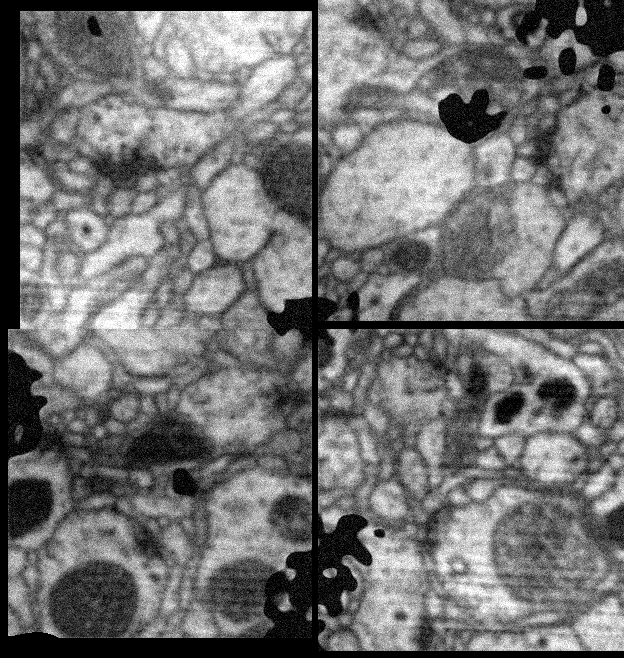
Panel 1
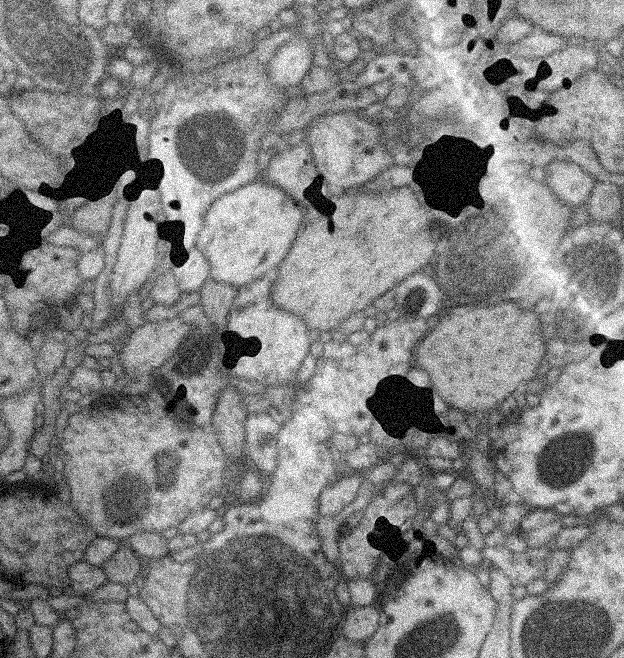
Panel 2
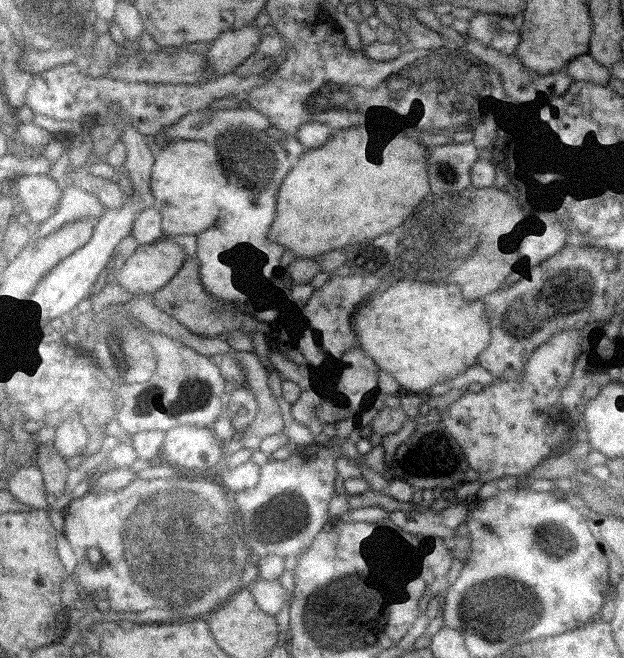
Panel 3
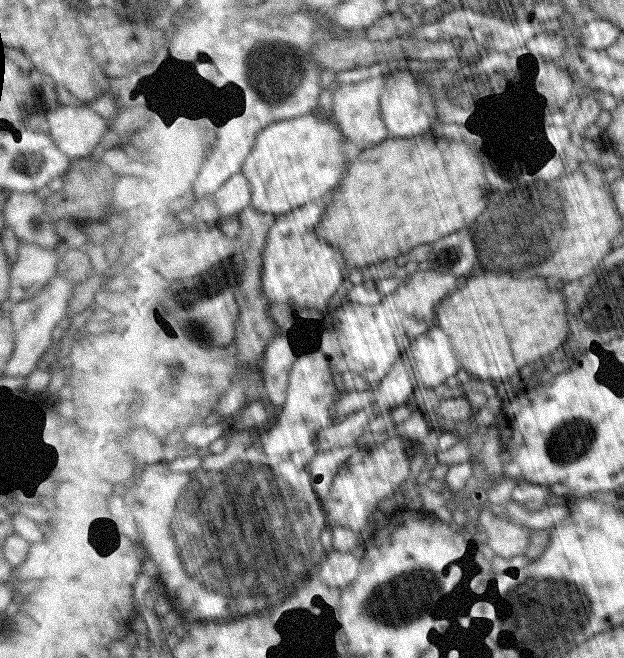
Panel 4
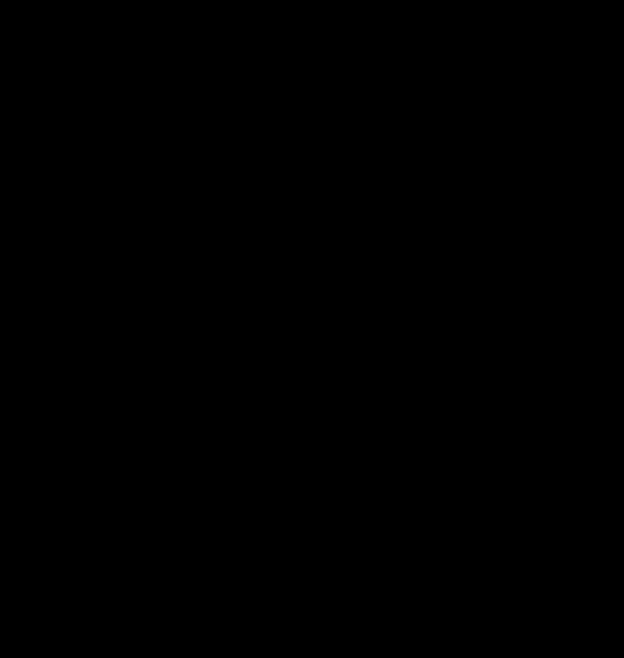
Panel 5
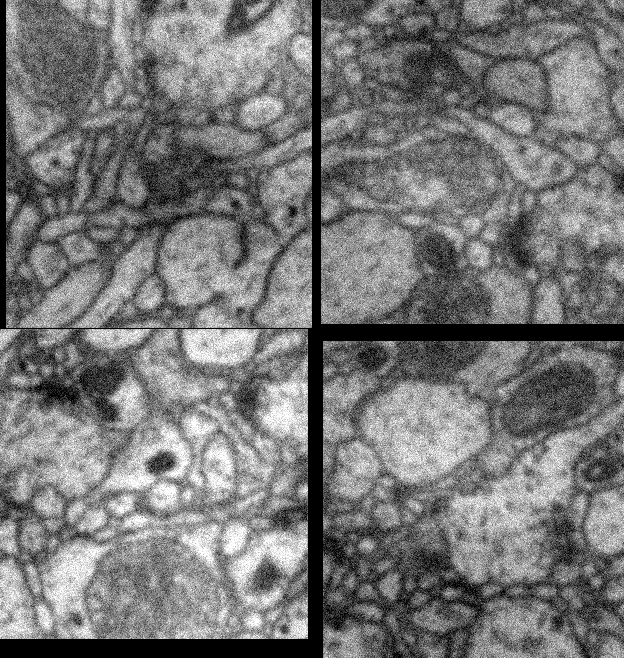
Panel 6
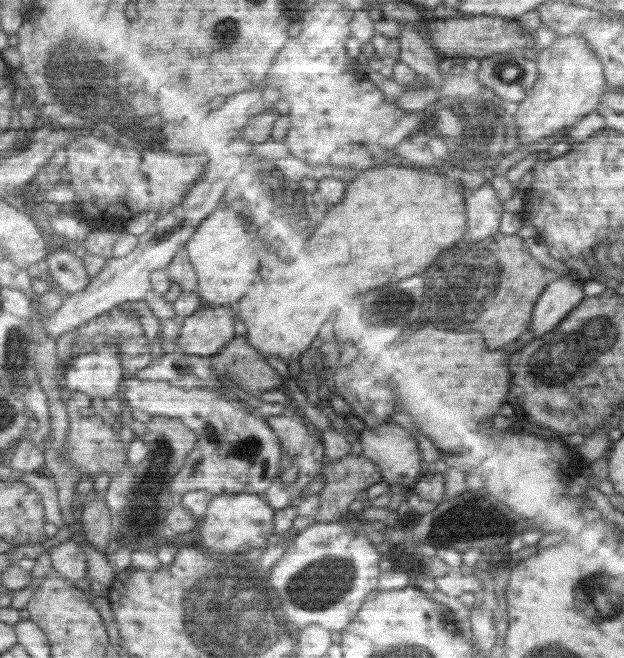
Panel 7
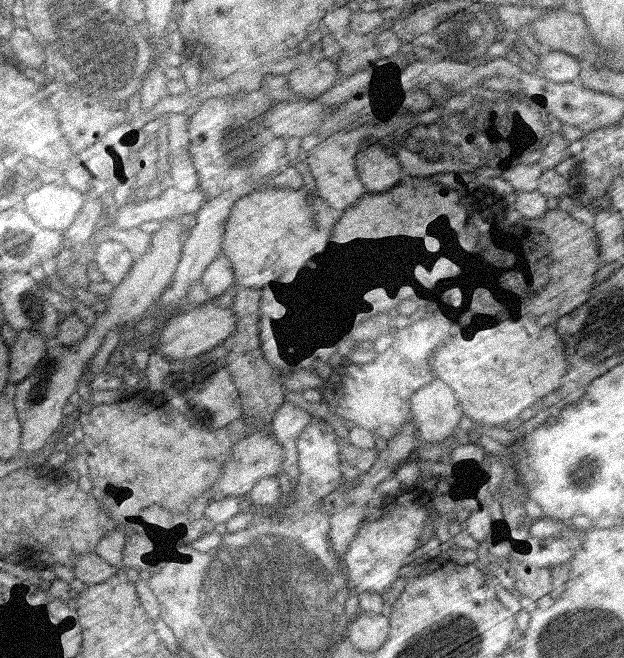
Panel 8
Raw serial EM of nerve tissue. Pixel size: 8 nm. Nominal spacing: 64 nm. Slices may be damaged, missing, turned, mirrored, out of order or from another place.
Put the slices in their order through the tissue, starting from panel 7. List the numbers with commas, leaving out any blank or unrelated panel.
7, 1, 3, 6, 8, 4, 2

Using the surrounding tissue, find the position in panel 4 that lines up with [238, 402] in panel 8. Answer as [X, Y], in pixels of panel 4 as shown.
[236, 328]

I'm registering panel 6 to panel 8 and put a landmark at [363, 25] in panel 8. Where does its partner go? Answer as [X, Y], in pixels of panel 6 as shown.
[328, 55]

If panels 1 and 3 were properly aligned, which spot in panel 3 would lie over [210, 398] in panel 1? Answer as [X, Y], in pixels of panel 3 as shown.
[472, 417]

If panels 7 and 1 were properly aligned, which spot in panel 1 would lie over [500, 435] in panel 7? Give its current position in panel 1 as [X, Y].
[209, 371]

